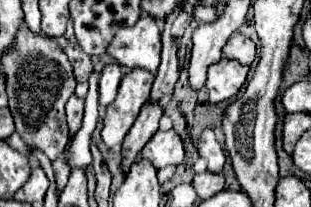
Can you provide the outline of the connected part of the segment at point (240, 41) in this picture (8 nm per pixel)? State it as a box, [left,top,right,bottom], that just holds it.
[223,32,257,64]

